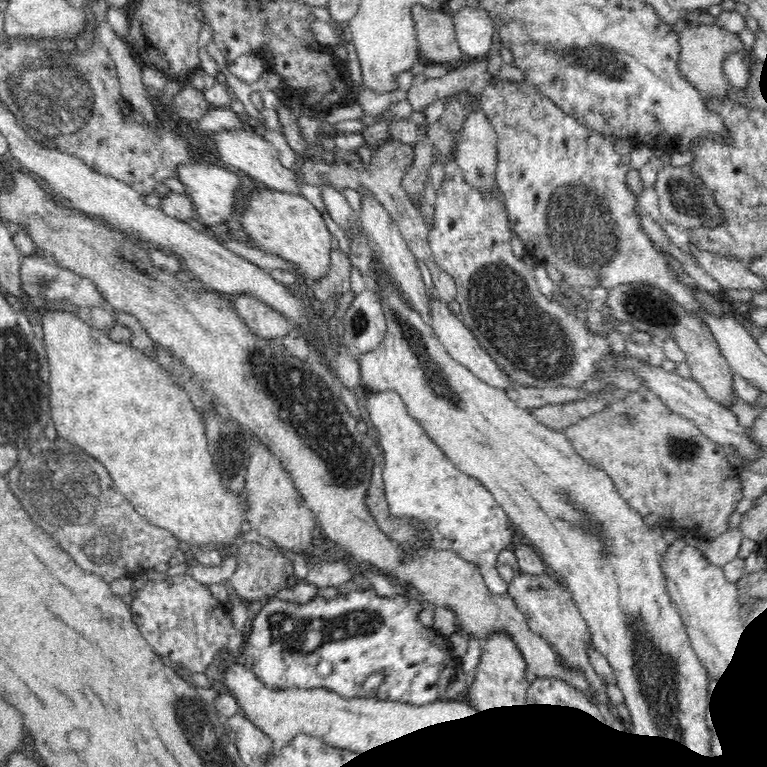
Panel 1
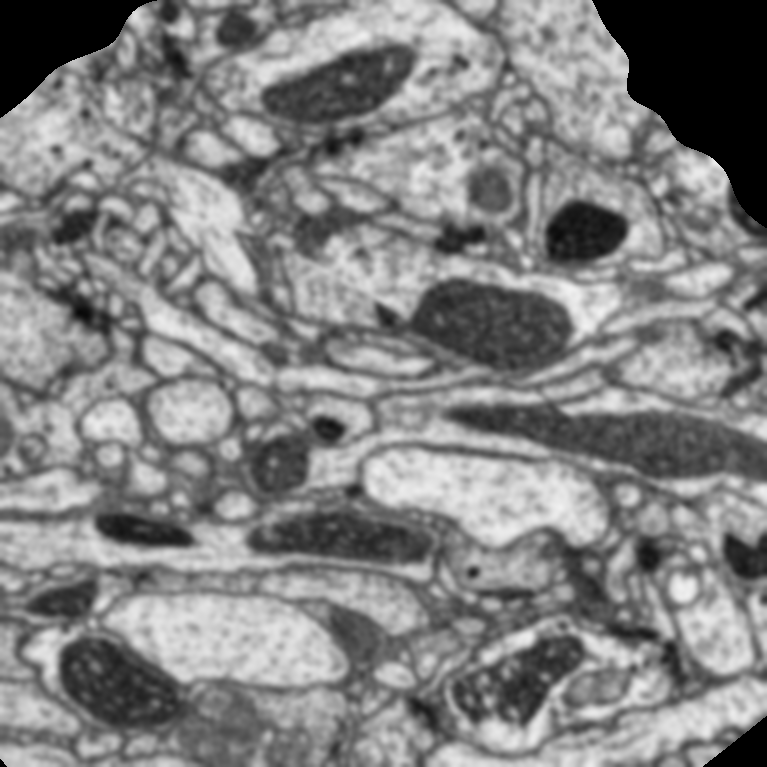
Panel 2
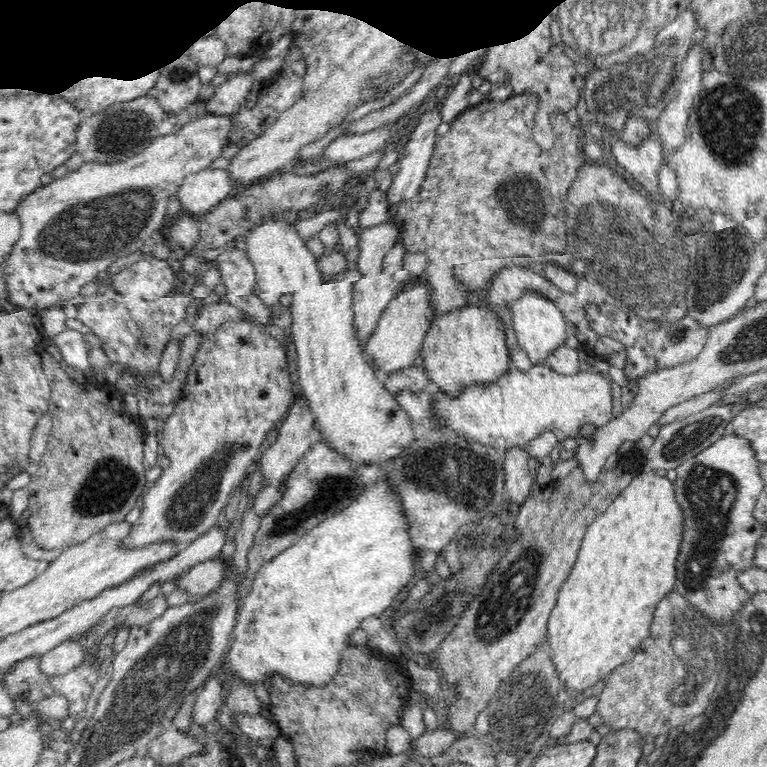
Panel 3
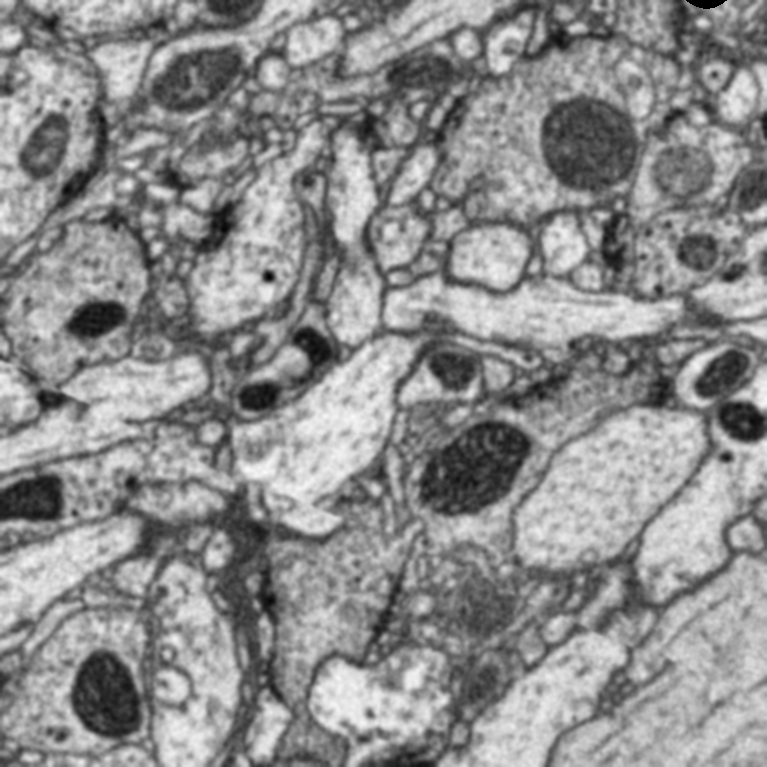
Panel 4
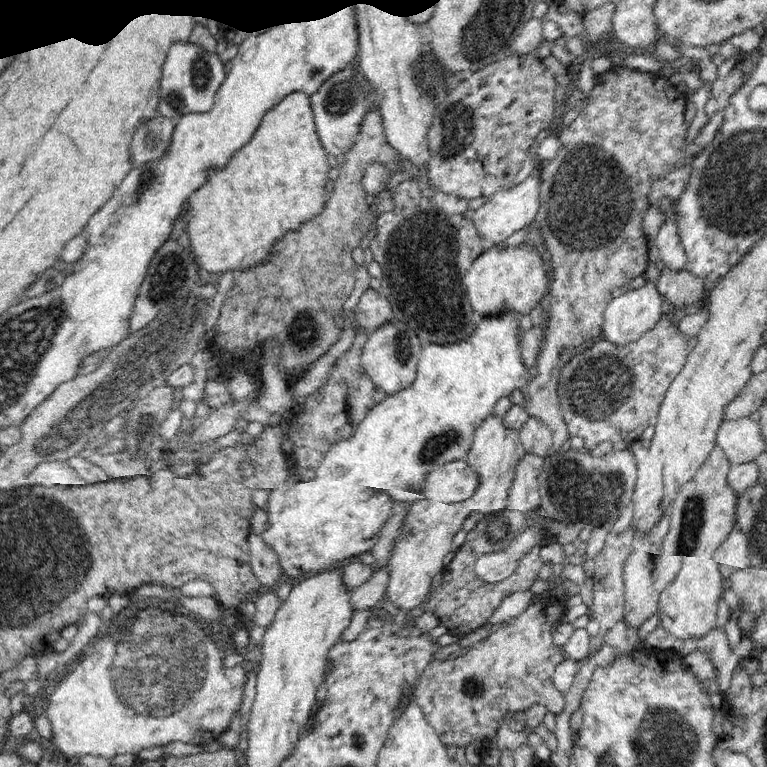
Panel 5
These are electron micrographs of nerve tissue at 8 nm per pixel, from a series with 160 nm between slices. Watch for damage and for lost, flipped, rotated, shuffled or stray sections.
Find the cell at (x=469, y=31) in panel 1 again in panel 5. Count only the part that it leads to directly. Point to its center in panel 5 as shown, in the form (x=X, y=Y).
(x=740, y=439)

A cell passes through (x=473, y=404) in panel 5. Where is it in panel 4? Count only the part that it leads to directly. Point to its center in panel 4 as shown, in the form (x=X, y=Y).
(x=283, y=464)

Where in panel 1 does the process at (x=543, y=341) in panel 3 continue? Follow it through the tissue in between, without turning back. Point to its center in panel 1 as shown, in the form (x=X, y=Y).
(x=210, y=186)

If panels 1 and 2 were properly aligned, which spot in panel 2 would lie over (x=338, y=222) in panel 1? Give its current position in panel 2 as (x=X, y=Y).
(x=234, y=368)

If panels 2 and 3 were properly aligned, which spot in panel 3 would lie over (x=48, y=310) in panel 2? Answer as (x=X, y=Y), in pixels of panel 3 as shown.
(x=463, y=185)

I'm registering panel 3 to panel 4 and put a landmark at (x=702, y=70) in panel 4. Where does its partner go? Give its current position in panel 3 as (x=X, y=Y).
(x=609, y=123)

